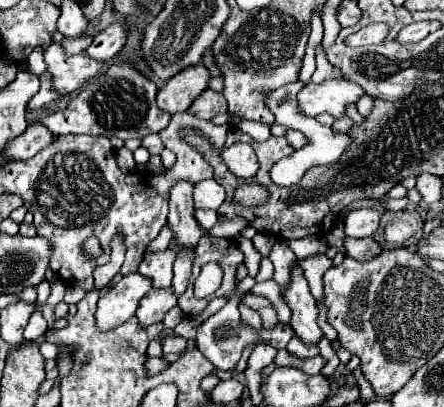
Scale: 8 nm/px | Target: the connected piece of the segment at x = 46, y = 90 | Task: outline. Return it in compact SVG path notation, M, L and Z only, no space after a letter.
M43 73L39 79L41 79L41 89L39 89L39 93L33 99L29 99L27 111L35 111L35 109L43 107L45 103L55 101L59 97L59 93L53 91L53 87L51 87L51 75L49 73Z

